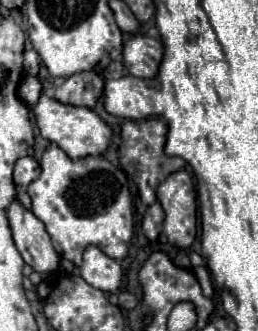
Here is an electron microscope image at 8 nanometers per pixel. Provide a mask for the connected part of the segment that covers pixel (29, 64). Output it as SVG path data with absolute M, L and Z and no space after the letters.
M31 48L31 50L25 50L25 56L23 56L23 70L31 76L37 76L39 72L39 54Z

